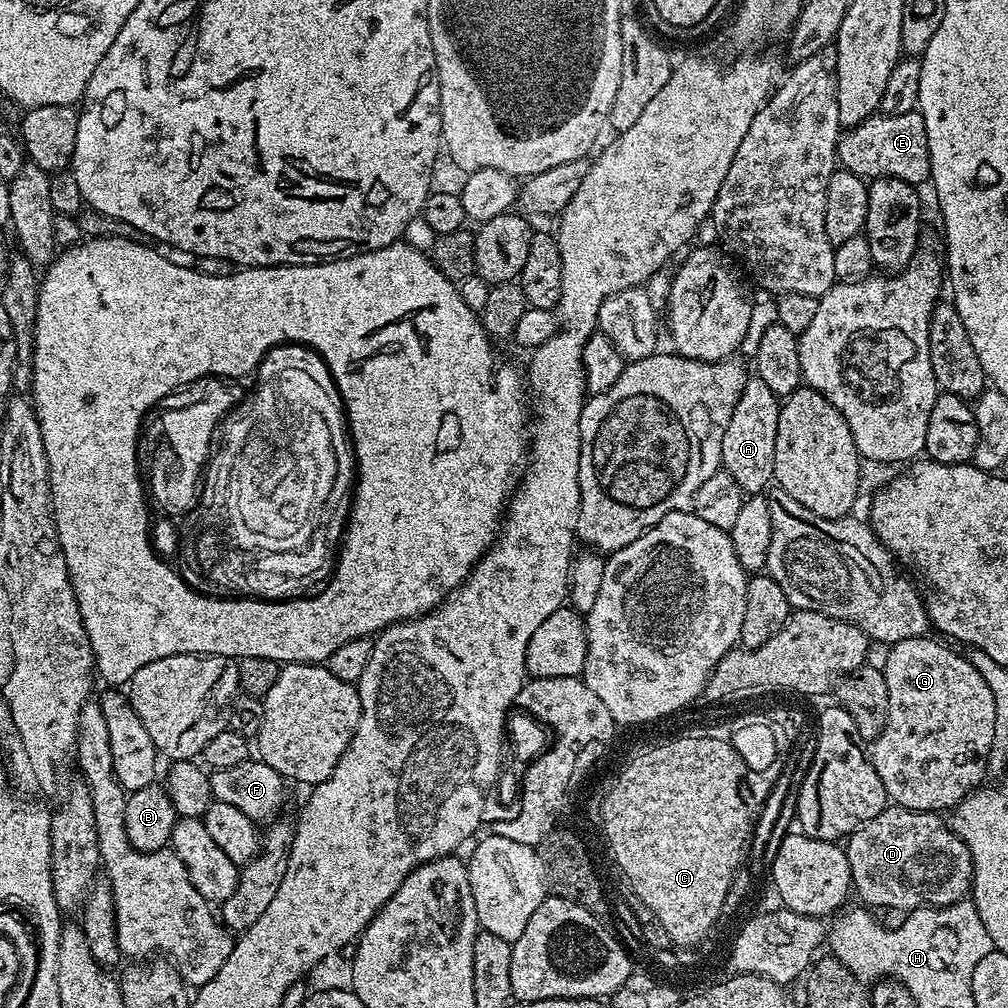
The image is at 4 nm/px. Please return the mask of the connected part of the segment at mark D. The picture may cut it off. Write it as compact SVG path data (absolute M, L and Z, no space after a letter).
M889 806L846 840L852 888L869 909L904 908L921 905L945 908L965 899L972 887L972 855L948 827L945 817L935 812L915 812Z

